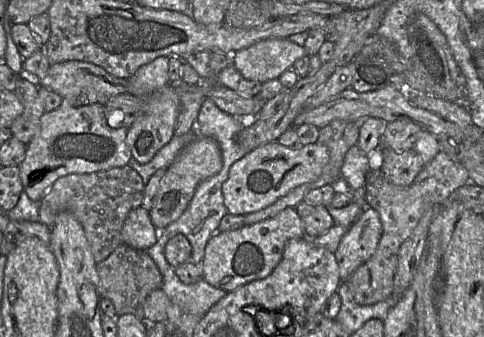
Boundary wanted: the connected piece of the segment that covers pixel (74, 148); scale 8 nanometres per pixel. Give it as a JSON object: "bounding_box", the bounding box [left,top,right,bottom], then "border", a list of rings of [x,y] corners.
{"bounding_box":[19,98,133,203],"border":[[[63,98],[57,109],[42,115],[40,130],[27,145],[25,158],[19,165],[23,189],[31,200],[39,203],[60,177],[128,165],[133,157],[126,142],[127,132],[126,127],[108,125],[105,105],[94,103],[74,107]]]}

